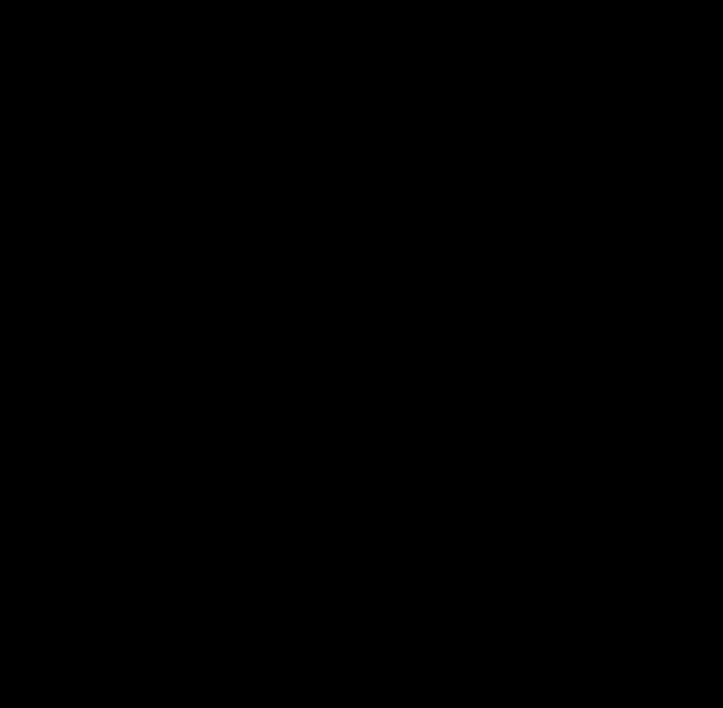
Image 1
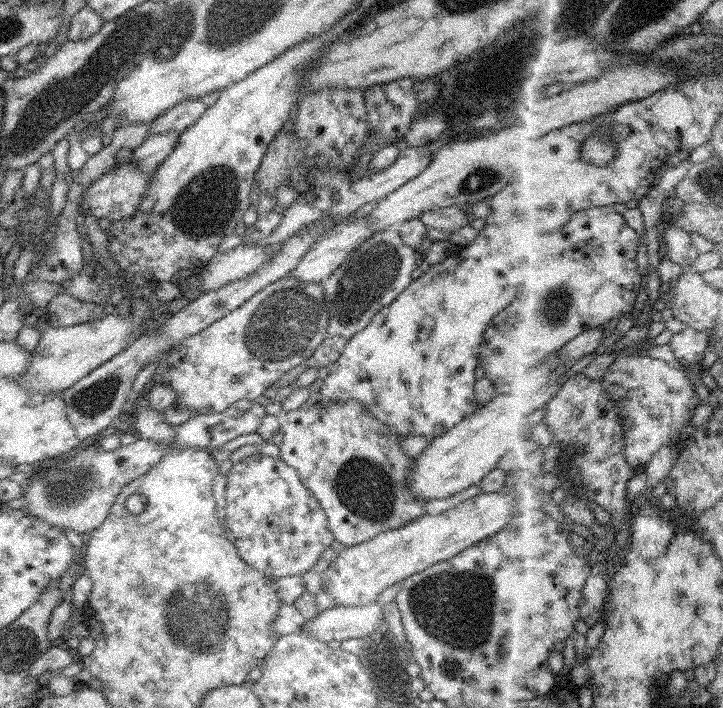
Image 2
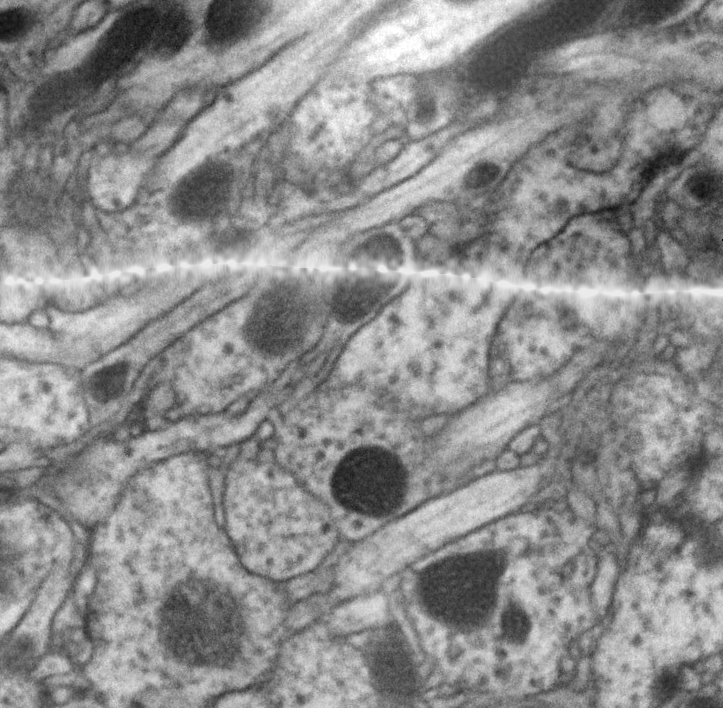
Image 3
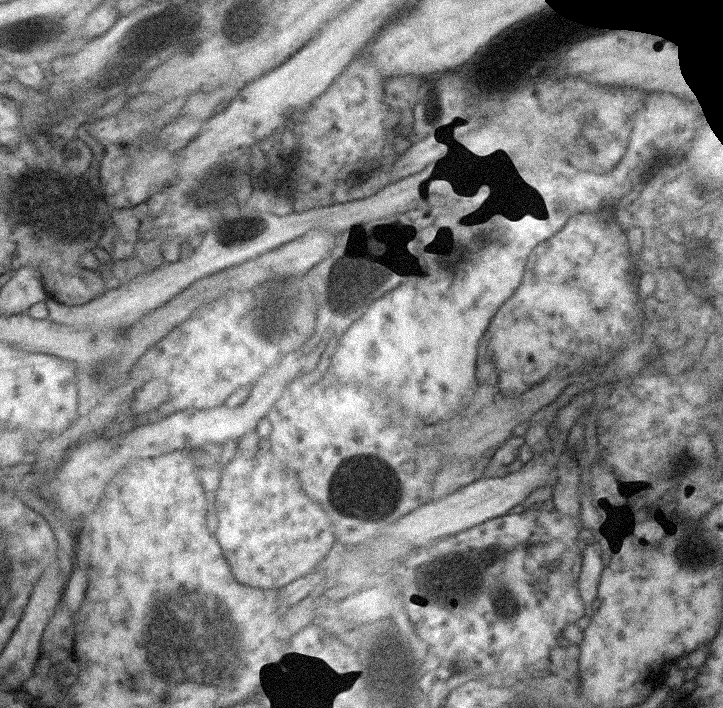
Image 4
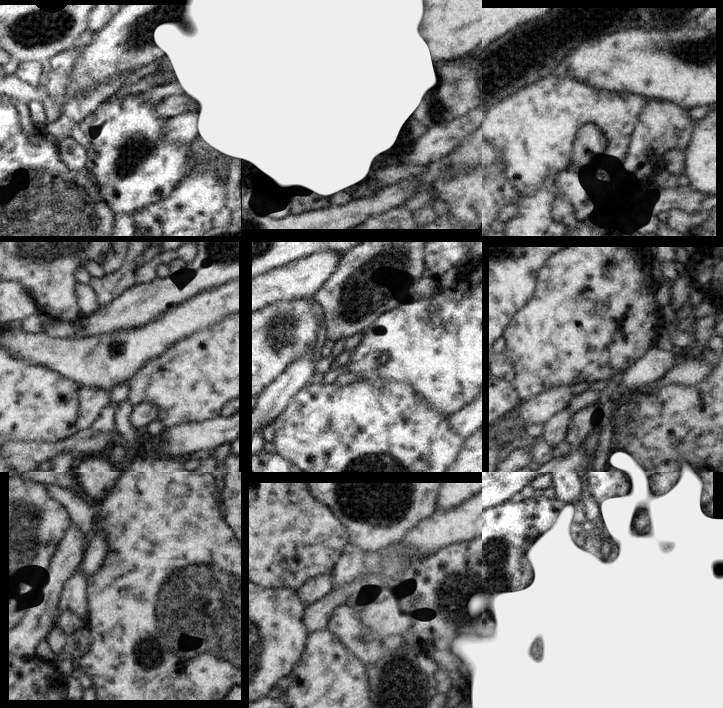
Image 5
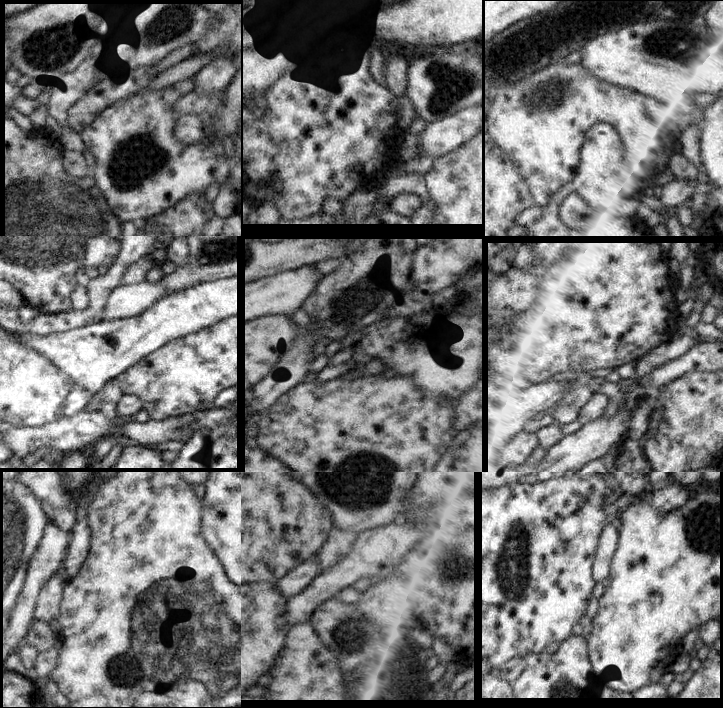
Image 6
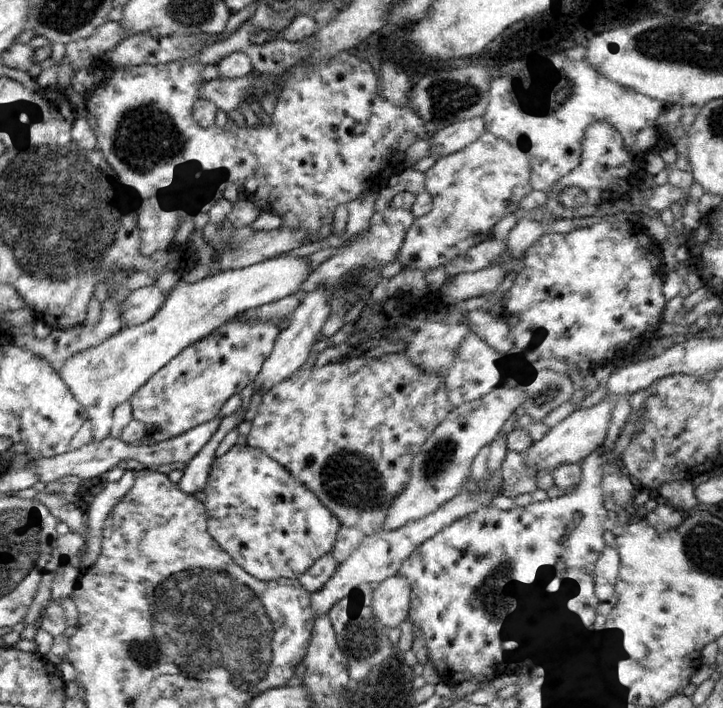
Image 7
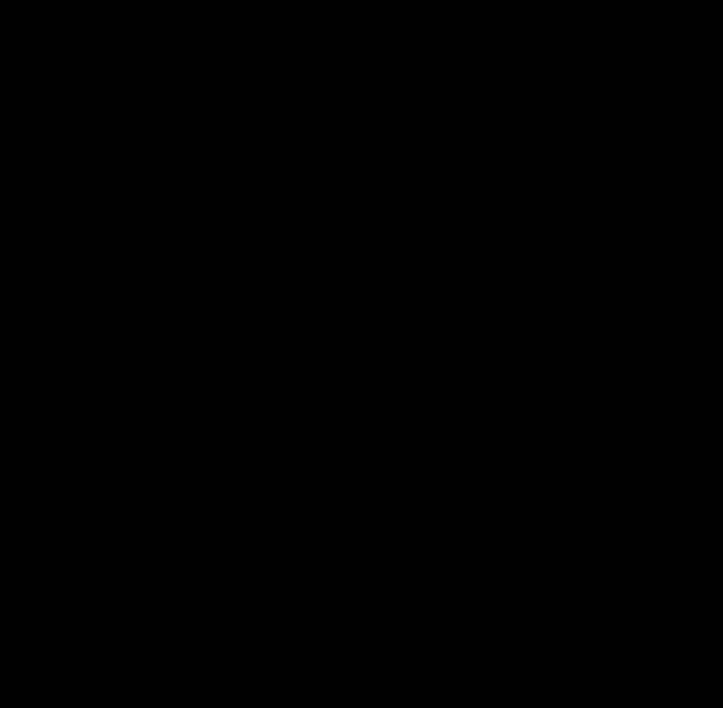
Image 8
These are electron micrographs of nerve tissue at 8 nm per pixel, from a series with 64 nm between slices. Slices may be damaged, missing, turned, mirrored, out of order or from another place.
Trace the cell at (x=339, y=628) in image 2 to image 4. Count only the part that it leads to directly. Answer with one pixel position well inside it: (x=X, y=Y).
(x=368, y=605)

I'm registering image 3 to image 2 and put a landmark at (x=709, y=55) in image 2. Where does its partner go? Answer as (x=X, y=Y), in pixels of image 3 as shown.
(x=706, y=54)

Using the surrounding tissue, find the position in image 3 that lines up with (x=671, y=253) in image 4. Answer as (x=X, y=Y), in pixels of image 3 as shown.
(x=674, y=252)

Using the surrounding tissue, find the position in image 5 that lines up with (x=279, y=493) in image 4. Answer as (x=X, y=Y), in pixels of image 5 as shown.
(x=284, y=499)

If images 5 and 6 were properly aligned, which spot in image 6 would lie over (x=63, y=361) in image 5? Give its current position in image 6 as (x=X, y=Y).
(x=55, y=351)

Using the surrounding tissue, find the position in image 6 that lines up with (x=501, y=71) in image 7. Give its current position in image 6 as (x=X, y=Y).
(x=506, y=69)

